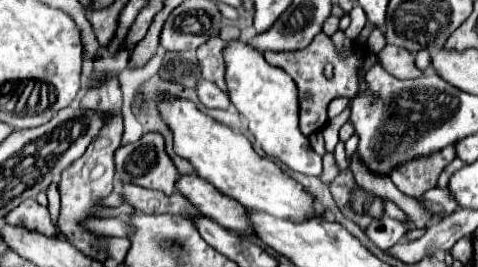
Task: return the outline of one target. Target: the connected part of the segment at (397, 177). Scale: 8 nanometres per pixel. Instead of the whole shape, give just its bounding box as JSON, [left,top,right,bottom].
[392,146,456,198]

